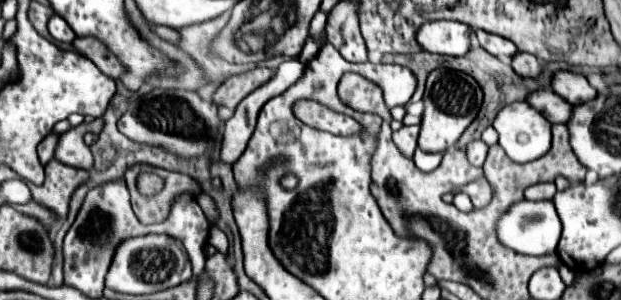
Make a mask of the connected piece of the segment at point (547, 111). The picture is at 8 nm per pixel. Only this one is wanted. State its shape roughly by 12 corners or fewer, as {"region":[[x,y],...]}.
{"region":[[551,89],[527,101],[551,123],[567,123],[571,105]]}

